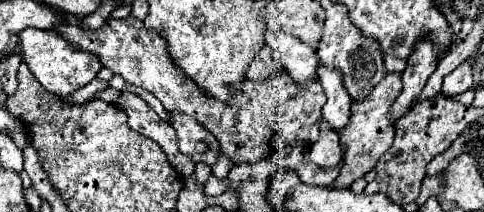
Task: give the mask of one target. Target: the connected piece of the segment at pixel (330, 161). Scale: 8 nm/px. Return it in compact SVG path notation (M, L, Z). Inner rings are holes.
M320 121L320 137L310 147L308 157L310 157L312 163L316 163L324 171L330 171L332 167L338 167L338 163L342 159L340 135L336 131L332 131L326 121Z

